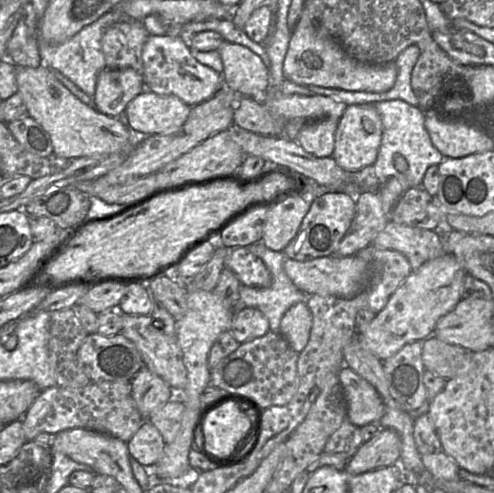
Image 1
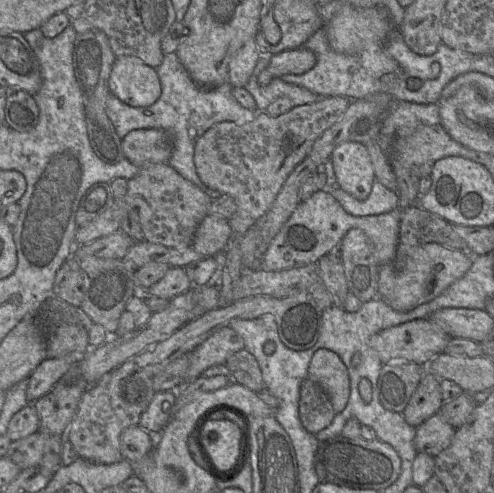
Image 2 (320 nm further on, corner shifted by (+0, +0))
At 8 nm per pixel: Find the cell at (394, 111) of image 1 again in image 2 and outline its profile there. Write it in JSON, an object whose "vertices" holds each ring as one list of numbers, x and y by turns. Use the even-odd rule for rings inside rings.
{"vertices":[[378,180,374,181,368,198,363,201,354,198,340,187,329,189,327,181,323,190,330,192,343,209,353,216,379,215,400,209,397,192,388,189]]}

